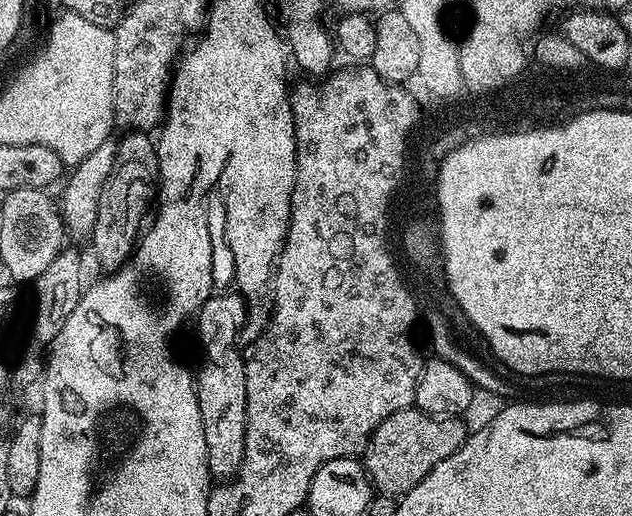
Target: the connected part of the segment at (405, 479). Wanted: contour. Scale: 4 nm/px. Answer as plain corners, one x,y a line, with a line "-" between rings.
415,406
390,414
390,418
374,430
362,453
362,463
373,489
386,496
405,496
411,488
418,486
418,482
422,482
422,478
426,478
426,474
430,474
434,466
438,466
438,462
450,458
450,454
463,446
466,431
462,421
454,416
427,416

